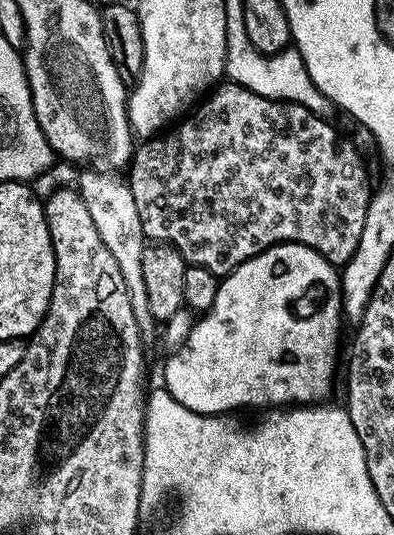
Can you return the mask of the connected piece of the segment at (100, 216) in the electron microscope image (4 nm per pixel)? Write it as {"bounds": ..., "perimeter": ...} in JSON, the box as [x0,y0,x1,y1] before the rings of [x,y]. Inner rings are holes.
{"bounds":[76,168,160,344],"perimeter":[[[103,168],[86,169],[79,176],[76,189],[88,208],[88,216],[92,216],[92,224],[96,224],[96,232],[100,232],[100,240],[104,240],[108,252],[112,252],[116,259],[120,276],[124,276],[128,296],[132,300],[132,312],[136,316],[143,343],[150,344],[153,338],[155,341],[159,337],[160,326],[152,316],[152,308],[148,308],[148,292],[144,288],[144,252],[148,240],[144,236],[144,228],[140,228],[140,212],[136,209],[136,200],[132,200],[132,188],[121,173]]]}

